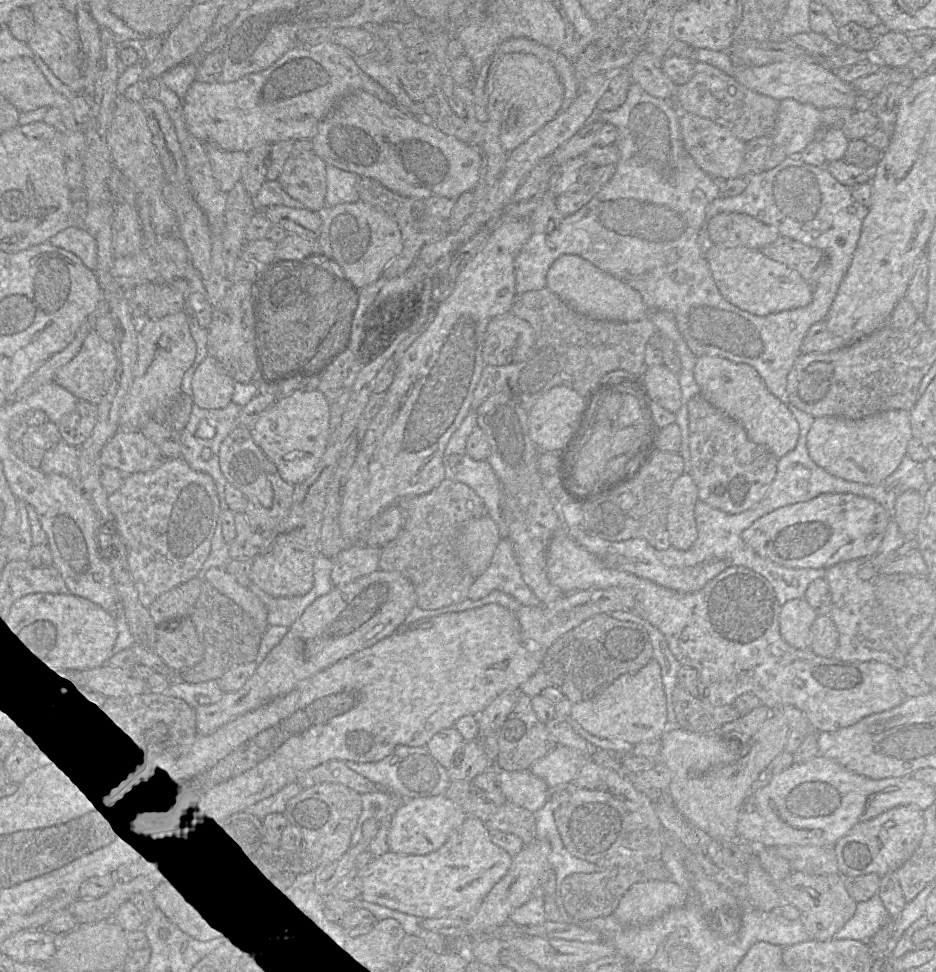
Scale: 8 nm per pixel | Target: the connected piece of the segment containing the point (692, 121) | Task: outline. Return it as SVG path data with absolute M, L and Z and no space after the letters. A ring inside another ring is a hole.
M679 112L679 126L686 151L696 164L716 181L743 177L742 162L745 142L738 139L728 128L720 126L710 119Z

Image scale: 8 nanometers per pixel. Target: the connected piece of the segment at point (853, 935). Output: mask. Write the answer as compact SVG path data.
M876 894L867 901L857 903L854 915L835 933L834 938L868 942L891 920L880 896Z

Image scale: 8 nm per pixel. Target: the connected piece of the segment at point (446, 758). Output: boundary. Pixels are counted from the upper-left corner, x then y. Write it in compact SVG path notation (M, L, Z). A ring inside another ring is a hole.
M455 727L436 733L427 743L430 754L447 770L457 766L456 762L466 740Z

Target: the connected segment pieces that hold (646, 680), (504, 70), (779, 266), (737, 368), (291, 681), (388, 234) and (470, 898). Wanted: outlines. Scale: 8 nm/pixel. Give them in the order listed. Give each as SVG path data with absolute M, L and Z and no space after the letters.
M652 659L636 673L621 675L598 697L574 704L570 717L595 736L626 741L634 746L661 739L668 719L659 663Z
M511 53L500 57L491 80L488 114L498 126L498 138L509 153L561 111L564 87L547 62L531 54Z
M709 243L705 248L712 277L722 296L743 311L768 315L807 306L813 297L813 285L783 263L765 256L758 249Z
M704 355L697 357L694 377L701 394L715 407L740 422L750 440L765 446L777 458L795 449L800 434L799 423L787 405L769 391L754 367Z
M379 568L349 584L334 587L328 594L317 598L304 610L303 614L290 627L288 633L258 665L256 672L240 690L224 694L222 699L215 704L195 708L197 733L199 735L212 734L238 716L289 693L303 680L357 651L373 646L391 635L403 624L416 603L417 596L413 584L397 571L384 571Z
M363 201L325 206L319 212L322 218L317 247L330 255L344 274L359 288L375 282L384 268L402 250L398 223L382 208Z
M467 816L447 842L427 855L402 855L389 851L355 872L362 881L361 898L420 919L470 918L493 887L508 872L513 857L491 841L490 830L479 818Z

